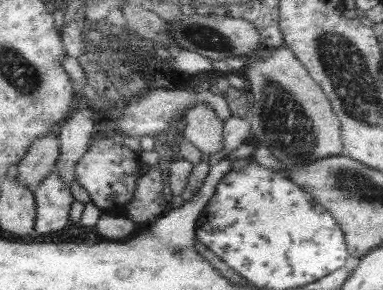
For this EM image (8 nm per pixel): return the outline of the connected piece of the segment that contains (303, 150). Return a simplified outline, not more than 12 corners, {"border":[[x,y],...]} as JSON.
{"border":[[287,46],[241,71],[252,140],[284,164],[342,154],[341,124]]}

